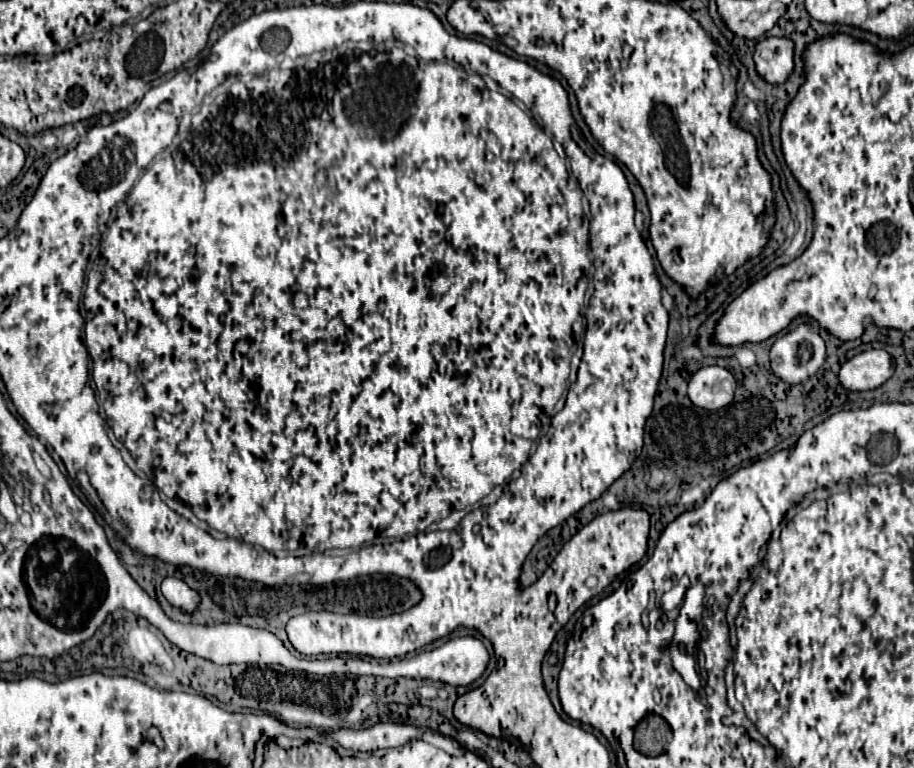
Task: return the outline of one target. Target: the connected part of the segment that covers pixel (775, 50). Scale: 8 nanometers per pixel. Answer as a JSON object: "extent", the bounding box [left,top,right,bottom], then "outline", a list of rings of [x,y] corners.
{"extent":[753,37,795,83],"outline":[[[765,37],[757,43],[753,59],[757,73],[765,81],[785,83],[795,67],[795,43],[789,37]]]}

